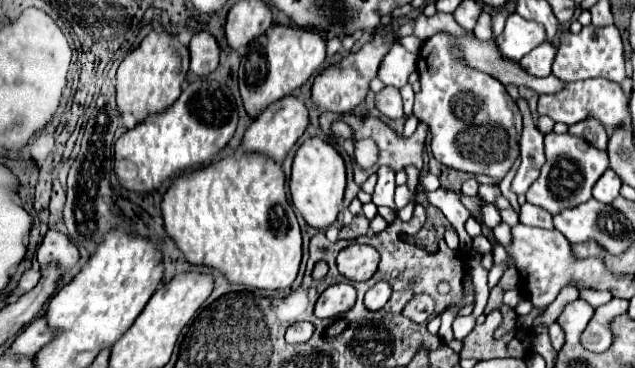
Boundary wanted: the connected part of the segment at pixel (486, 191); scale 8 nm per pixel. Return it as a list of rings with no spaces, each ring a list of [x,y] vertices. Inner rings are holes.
[[[480,185],[480,191],[478,195],[486,201],[486,203],[496,203],[498,195],[500,195],[500,189],[496,185]]]

